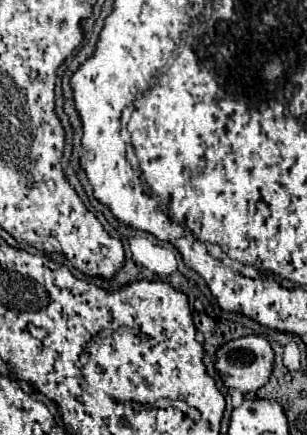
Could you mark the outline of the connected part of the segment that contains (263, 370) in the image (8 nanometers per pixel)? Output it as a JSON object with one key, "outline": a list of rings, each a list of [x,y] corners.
{"outline":[[[260,336],[230,340],[218,350],[216,368],[228,388],[244,394],[256,392],[270,380],[274,370],[274,350]]]}

